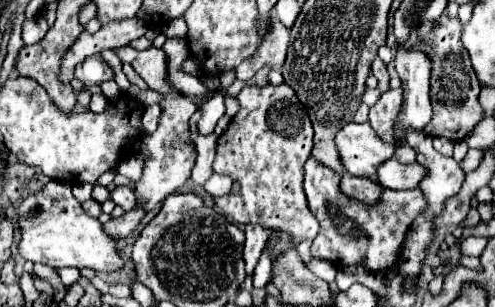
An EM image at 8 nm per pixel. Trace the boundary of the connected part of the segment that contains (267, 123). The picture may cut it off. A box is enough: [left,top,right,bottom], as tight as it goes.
[214,84,318,244]

